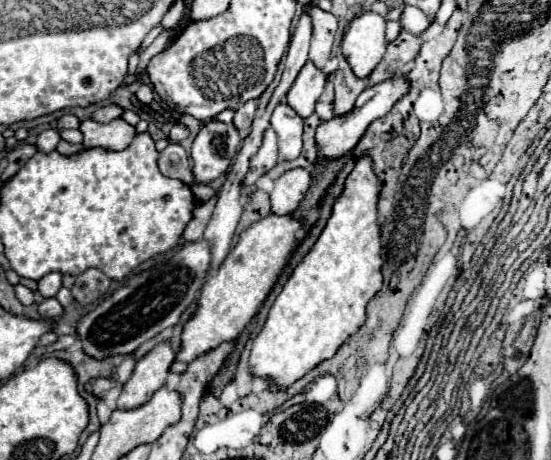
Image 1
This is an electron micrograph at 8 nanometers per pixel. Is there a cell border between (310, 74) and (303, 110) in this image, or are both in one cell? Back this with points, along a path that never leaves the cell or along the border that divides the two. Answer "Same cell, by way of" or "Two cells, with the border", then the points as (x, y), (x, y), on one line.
Same cell, by way of (302, 92)

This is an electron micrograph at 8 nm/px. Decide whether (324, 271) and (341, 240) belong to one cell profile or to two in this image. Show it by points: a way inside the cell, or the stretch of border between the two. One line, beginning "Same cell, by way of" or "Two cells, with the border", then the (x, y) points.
Same cell, by way of (339, 271)

